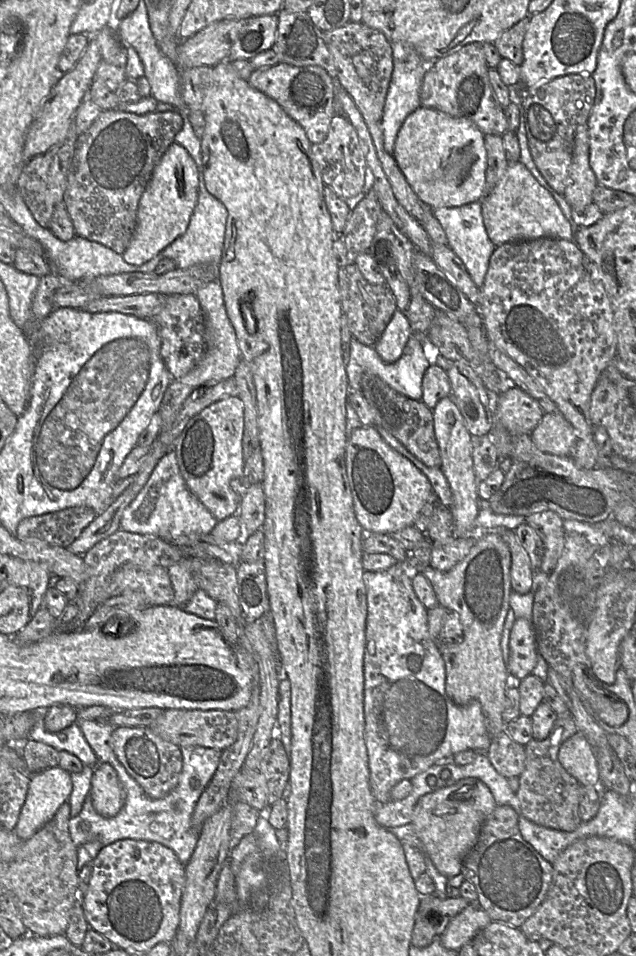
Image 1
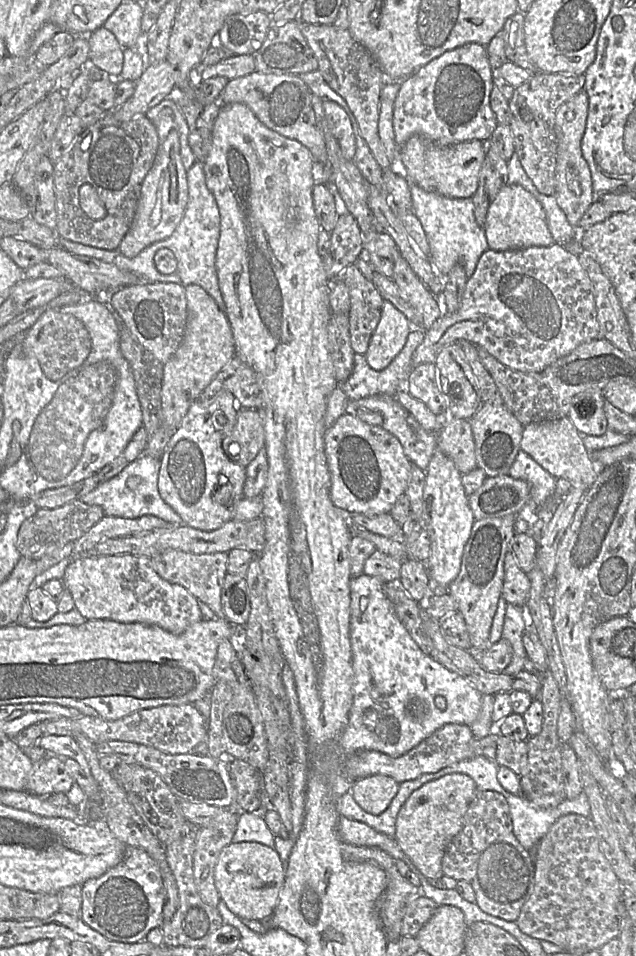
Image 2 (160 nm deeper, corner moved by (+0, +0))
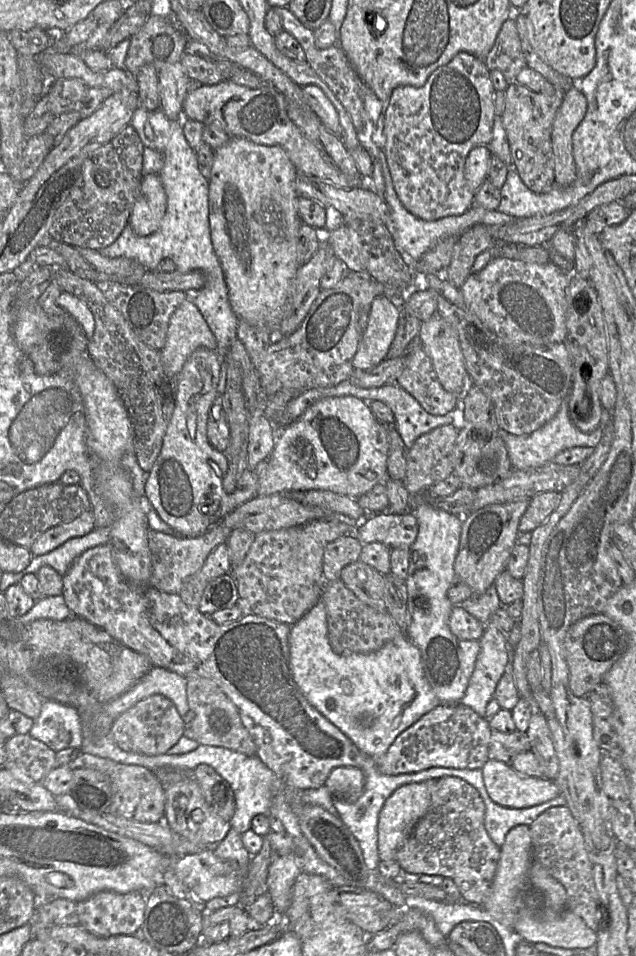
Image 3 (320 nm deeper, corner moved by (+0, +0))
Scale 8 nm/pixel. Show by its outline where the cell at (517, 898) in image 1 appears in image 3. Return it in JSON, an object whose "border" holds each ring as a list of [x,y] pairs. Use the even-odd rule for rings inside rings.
{"border":[[[444,776],[436,778],[432,802],[428,812],[415,825],[411,835],[396,853],[396,862],[408,873],[418,875],[441,875],[455,881],[463,901],[482,905],[489,894],[497,870],[501,847],[489,837],[485,828],[485,804],[479,792],[466,781]]]}

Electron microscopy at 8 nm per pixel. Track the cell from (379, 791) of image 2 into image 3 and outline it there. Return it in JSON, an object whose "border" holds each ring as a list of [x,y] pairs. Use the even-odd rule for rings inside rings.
{"border":[[[341,766],[334,768],[325,785],[333,797],[344,798],[348,803],[355,803],[363,794],[366,774],[359,768]]]}

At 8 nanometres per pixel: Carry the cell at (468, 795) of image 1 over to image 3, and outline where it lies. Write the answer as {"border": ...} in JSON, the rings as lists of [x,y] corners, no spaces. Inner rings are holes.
{"border":[[[436,778],[397,789],[383,806],[378,821],[378,851],[381,861],[396,861],[396,853],[411,835],[415,825],[428,812]]]}

